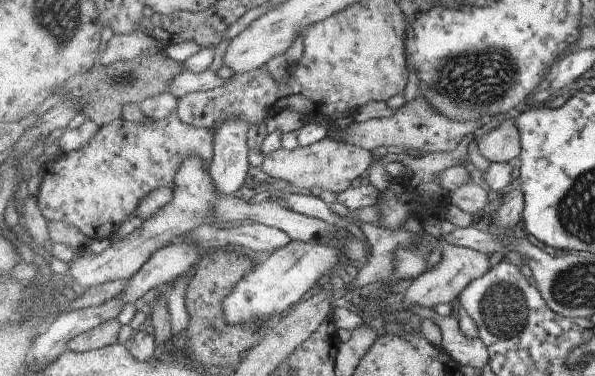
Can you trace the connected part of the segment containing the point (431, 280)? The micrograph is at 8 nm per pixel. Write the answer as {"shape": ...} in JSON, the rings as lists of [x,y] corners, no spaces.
{"shape":[[[444,240],[442,246],[442,260],[440,264],[429,270],[427,273],[418,276],[412,283],[407,284],[402,291],[402,310],[410,311],[410,306],[419,305],[433,309],[437,304],[452,304],[456,298],[462,295],[462,292],[478,278],[482,278],[492,267],[491,254],[476,252],[466,247],[453,246]]]}

